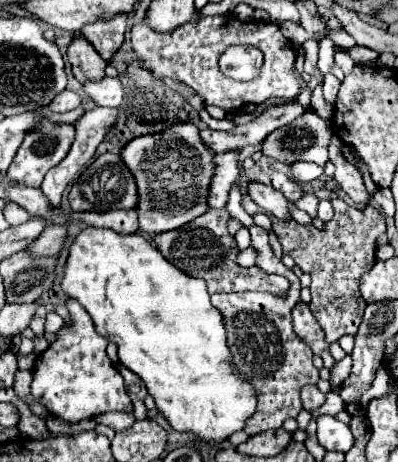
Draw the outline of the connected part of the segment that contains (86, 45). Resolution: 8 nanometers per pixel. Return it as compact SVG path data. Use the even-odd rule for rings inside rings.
M75 37L69 43L67 59L71 63L73 75L83 83L85 79L101 79L105 77L107 61L95 53L95 47L85 37Z

